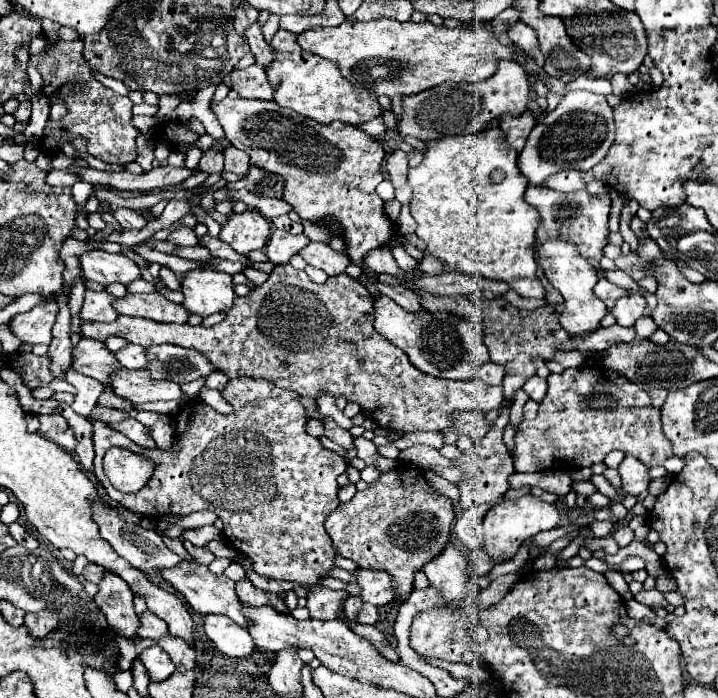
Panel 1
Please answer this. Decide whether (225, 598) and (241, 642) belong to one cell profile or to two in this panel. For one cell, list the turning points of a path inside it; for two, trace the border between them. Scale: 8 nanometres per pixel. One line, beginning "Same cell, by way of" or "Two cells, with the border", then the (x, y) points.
Two cells, with the border (203, 616), (213, 614), (225, 615), (226, 617), (230, 617), (232, 621), (235, 621), (238, 625), (241, 625), (244, 629), (247, 629), (249, 631)

